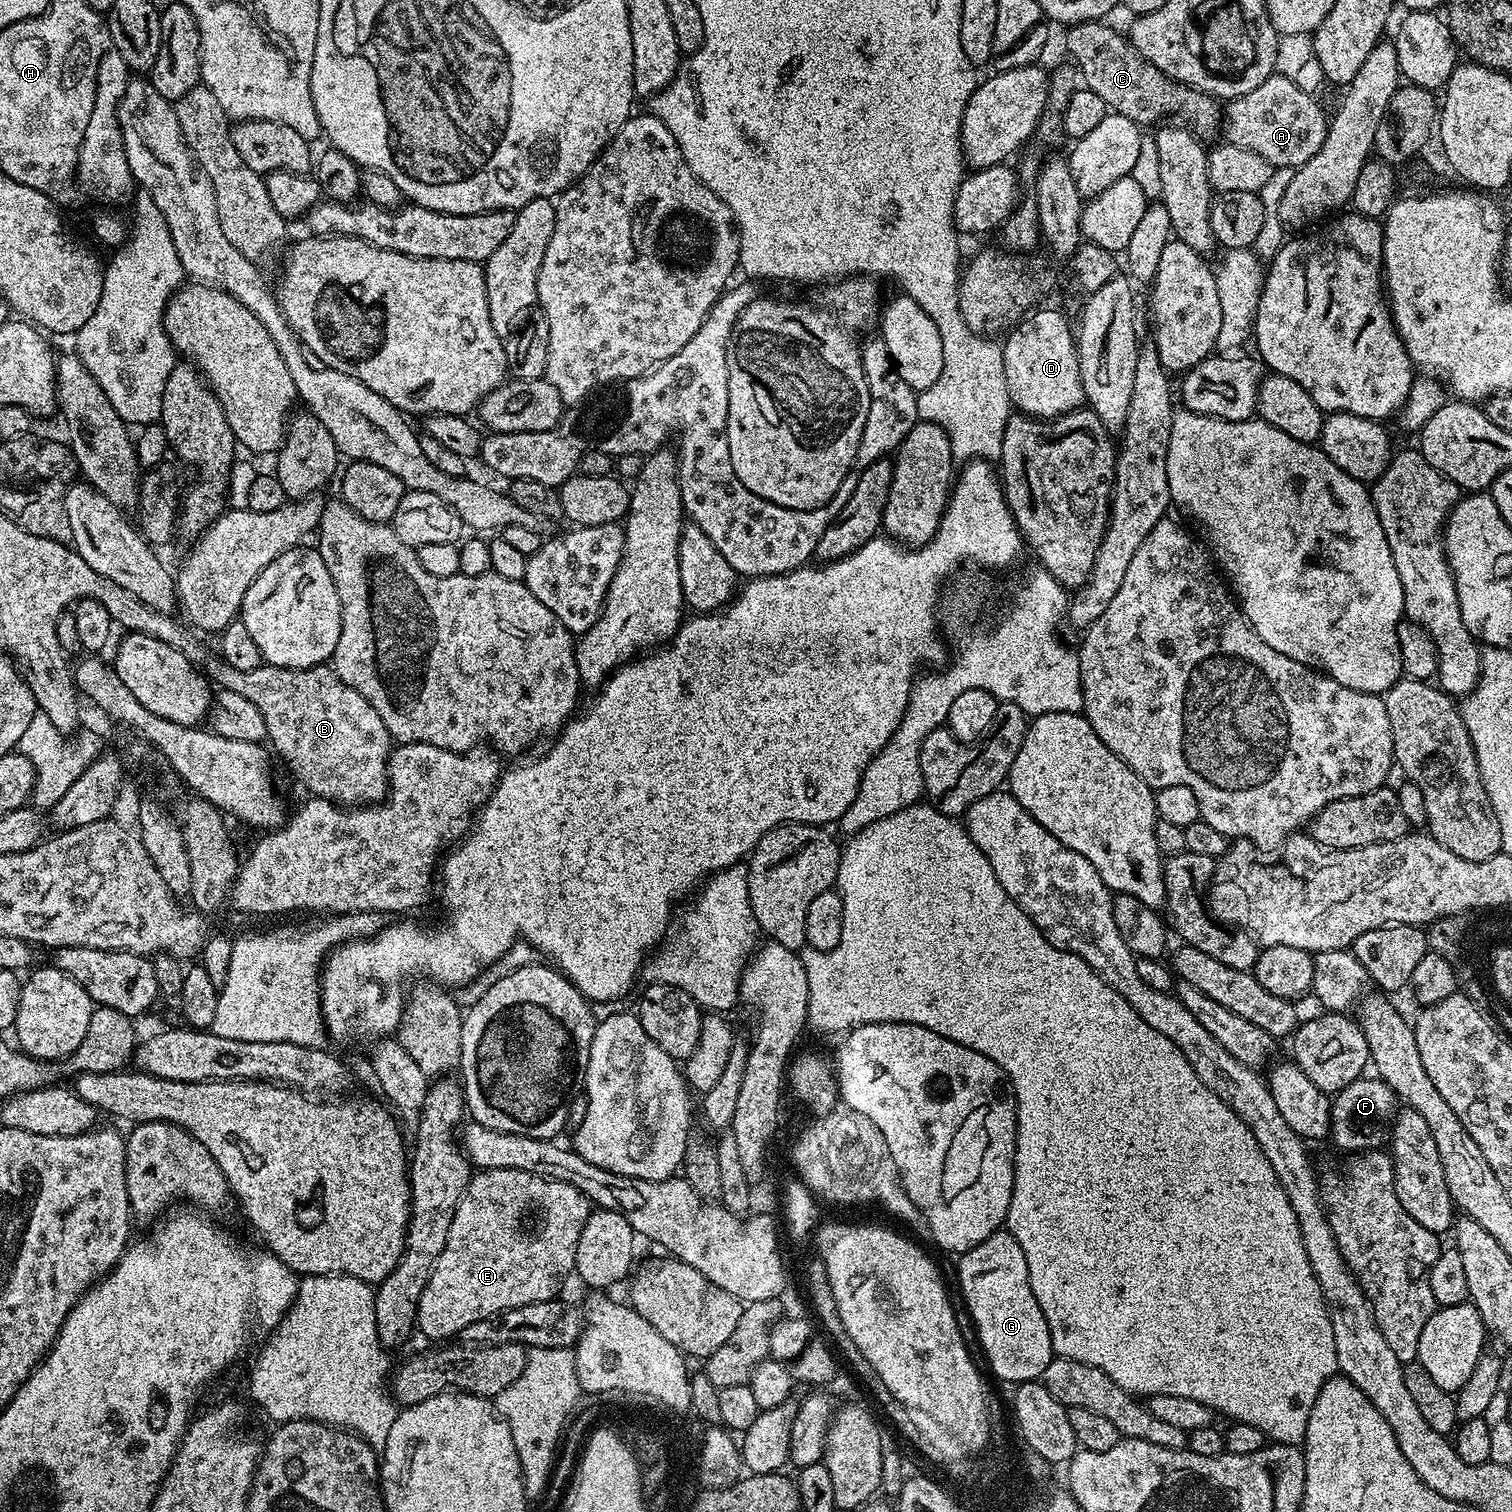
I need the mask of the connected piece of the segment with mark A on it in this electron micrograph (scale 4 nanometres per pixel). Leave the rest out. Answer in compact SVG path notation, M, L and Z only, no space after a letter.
M1274 74L1266 78L1258 90L1250 90L1250 94L1227 101L1222 112L1223 139L1234 146L1254 150L1254 154L1262 154L1273 169L1301 168L1322 150L1322 142L1328 133L1329 117L1326 112L1324 116L1316 99L1313 93L1298 90L1291 75Z

